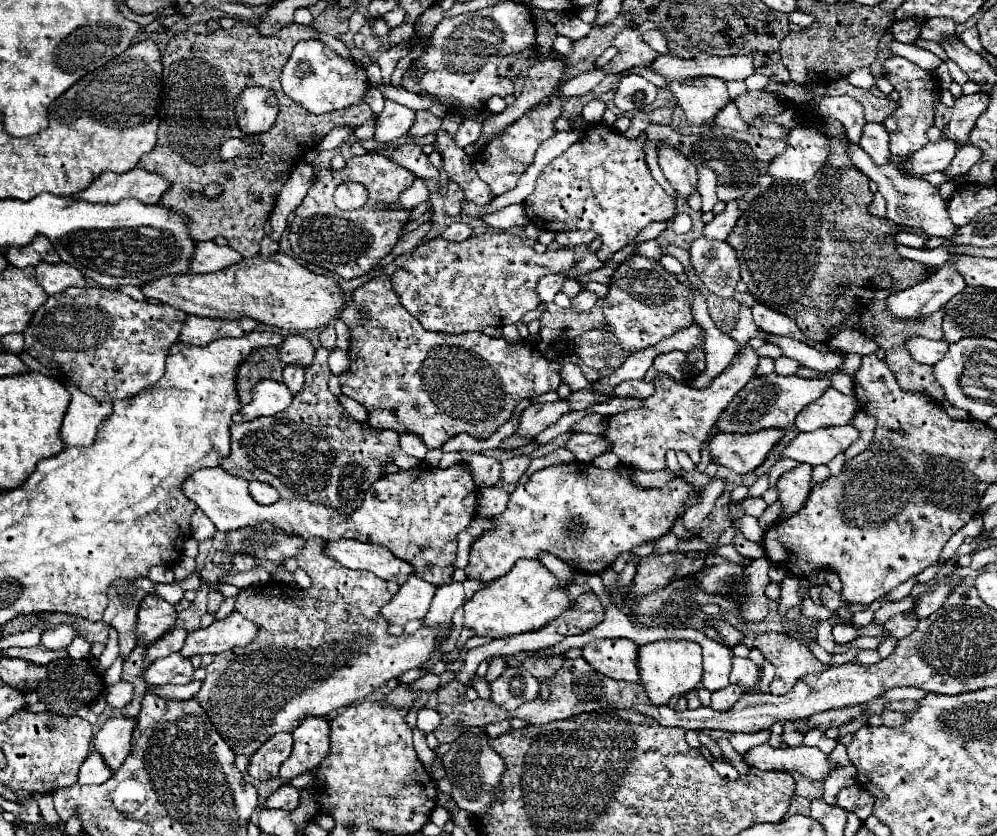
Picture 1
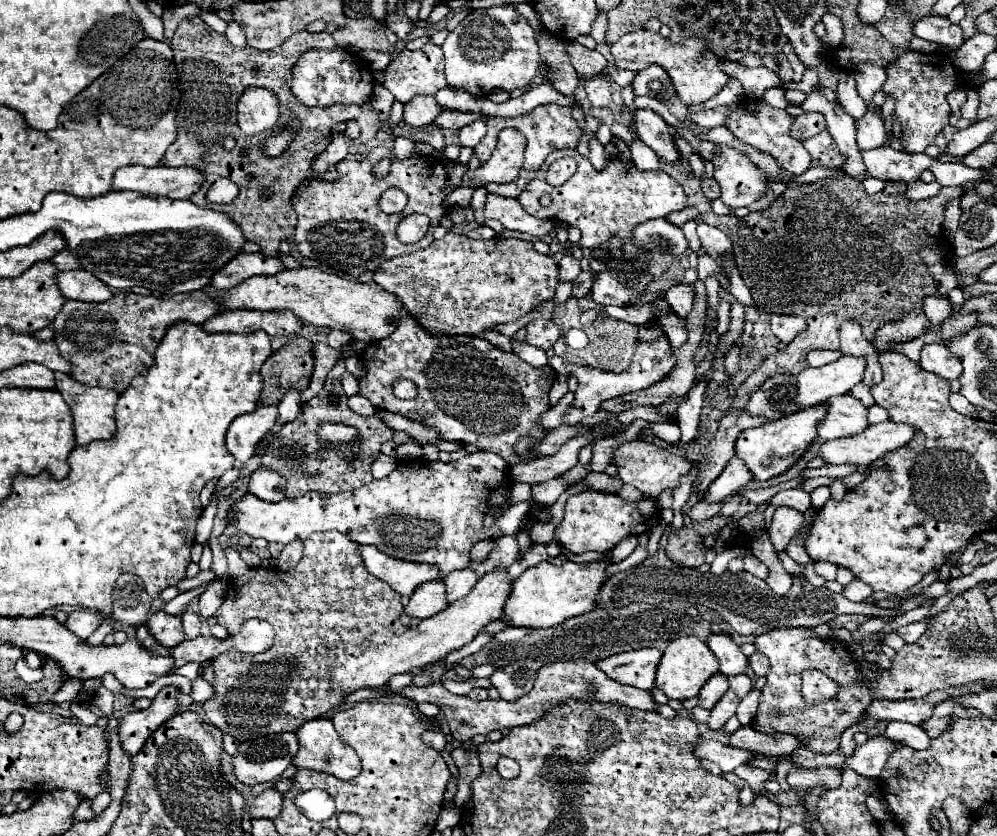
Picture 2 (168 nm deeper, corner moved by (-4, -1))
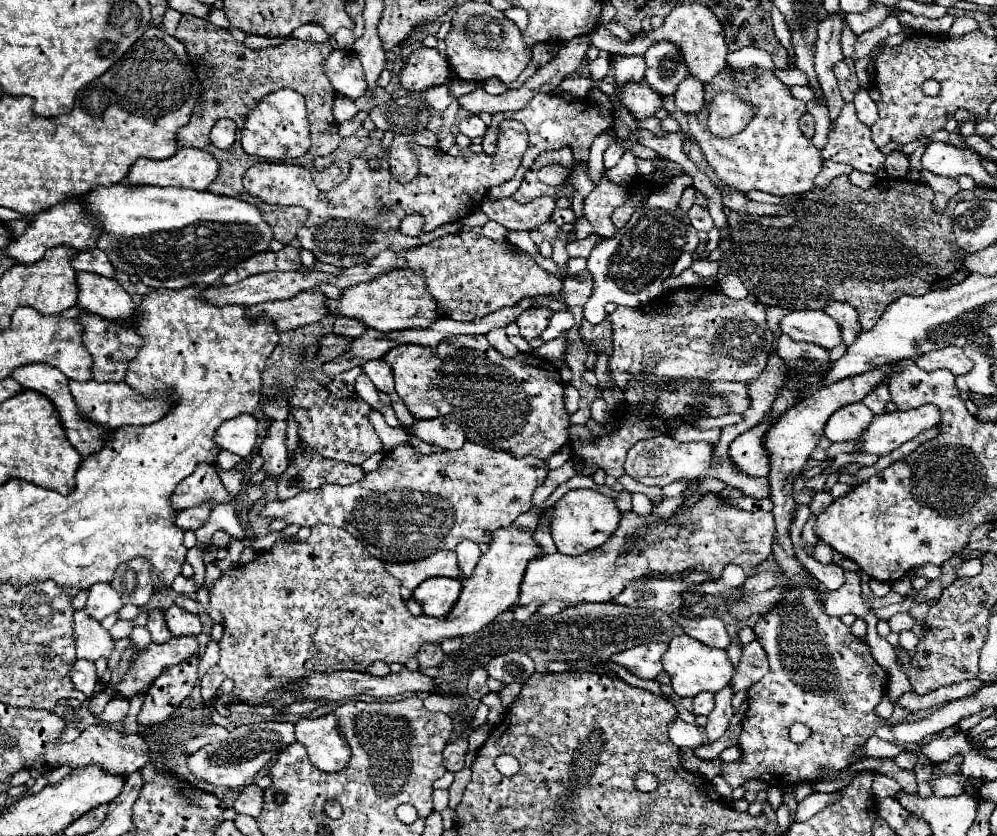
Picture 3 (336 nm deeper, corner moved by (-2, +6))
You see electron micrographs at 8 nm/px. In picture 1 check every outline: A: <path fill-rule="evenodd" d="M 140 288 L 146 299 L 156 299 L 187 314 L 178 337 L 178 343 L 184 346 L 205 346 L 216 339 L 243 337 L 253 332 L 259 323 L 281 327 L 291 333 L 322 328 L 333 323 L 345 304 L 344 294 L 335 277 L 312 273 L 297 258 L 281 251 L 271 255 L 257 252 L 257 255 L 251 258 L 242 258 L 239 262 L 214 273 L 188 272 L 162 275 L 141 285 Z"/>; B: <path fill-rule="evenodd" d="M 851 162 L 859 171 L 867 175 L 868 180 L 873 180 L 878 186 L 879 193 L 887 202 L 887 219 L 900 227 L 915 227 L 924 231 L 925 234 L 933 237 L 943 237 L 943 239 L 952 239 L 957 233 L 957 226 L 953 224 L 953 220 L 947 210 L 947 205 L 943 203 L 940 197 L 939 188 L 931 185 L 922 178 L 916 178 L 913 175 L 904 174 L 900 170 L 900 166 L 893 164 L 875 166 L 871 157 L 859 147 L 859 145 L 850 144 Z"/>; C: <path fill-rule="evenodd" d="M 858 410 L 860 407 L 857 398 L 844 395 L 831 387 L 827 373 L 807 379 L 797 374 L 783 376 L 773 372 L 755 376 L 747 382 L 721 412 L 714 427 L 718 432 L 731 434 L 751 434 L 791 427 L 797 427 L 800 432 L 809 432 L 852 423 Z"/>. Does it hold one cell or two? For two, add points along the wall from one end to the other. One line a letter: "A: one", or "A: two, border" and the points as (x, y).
A: two, border (187, 314), (227, 319), (246, 316), (258, 323)
B: one
C: two, border (829, 385), (795, 416), (794, 426)

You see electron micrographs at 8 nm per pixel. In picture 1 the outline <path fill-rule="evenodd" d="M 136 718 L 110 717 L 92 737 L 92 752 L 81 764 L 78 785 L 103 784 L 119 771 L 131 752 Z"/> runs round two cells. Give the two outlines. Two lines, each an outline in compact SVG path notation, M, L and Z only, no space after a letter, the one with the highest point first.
M110 717L92 737L92 752L103 759L111 772L119 771L131 752L131 738L136 718Z
M90 752L79 768L77 783L78 785L99 785L105 783L112 775L111 768L103 763L103 759L100 759L95 752Z

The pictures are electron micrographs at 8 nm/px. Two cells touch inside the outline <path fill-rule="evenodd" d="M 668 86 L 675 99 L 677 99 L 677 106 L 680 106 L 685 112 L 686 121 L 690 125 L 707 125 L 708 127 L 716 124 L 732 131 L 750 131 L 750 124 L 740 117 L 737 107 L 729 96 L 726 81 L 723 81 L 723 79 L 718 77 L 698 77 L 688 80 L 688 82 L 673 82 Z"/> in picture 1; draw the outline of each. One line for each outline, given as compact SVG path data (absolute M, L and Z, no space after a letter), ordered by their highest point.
M698 77L668 86L690 125L713 126L719 112L732 102L726 81L718 77Z
M730 102L728 103L728 106L723 107L722 111L718 114L718 118L715 120L715 124L732 131L750 131L750 124L746 123L744 119L740 117L740 113L733 102Z

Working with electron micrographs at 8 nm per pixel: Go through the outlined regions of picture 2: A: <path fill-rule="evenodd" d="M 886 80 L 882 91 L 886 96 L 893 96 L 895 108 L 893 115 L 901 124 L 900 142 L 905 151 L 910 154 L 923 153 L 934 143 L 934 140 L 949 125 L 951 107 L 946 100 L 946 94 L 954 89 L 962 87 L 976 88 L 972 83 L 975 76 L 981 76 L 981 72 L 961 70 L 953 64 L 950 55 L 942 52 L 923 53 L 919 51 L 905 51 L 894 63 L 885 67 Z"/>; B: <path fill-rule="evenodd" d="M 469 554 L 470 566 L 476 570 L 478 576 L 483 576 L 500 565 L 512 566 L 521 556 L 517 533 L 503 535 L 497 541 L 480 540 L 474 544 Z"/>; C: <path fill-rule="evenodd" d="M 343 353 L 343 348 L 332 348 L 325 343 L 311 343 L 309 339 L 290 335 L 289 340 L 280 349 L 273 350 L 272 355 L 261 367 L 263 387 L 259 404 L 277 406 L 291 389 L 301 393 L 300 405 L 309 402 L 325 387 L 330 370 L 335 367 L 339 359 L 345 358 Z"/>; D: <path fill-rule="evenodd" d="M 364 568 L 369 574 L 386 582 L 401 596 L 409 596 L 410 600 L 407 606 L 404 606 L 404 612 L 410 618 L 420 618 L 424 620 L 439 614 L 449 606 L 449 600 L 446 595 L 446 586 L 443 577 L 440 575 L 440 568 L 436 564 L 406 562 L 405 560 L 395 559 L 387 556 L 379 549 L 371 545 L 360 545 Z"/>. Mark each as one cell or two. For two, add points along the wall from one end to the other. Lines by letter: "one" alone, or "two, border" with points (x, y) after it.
A: one
B: two, border (496, 541), (483, 561), (470, 561)
C: two, border (314, 343), (313, 371), (308, 385), (301, 393)
D: two, border (442, 578), (421, 583), (410, 596)

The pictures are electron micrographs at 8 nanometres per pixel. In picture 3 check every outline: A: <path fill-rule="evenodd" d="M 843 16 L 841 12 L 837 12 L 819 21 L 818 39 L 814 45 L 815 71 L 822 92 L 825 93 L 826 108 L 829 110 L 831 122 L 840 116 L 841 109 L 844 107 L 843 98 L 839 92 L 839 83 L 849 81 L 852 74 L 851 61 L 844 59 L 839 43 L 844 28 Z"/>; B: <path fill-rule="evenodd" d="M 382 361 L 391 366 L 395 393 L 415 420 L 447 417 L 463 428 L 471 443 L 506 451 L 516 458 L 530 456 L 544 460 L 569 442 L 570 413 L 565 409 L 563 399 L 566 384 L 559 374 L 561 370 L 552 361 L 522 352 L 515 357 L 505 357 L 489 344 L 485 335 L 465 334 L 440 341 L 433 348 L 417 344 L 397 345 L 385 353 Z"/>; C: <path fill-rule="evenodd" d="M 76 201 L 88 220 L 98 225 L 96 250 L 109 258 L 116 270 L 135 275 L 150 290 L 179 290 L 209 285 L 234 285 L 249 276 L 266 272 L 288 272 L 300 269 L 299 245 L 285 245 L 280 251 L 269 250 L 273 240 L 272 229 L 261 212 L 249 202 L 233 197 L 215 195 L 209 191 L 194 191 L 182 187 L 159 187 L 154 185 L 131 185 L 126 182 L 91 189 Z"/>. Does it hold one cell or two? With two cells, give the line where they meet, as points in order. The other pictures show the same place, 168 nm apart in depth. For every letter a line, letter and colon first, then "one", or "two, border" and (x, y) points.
A: two, border (844, 59), (839, 60), (832, 67), (832, 73), (838, 83)
B: one
C: two, border (268, 250), (256, 252), (234, 265), (220, 279), (222, 283)

